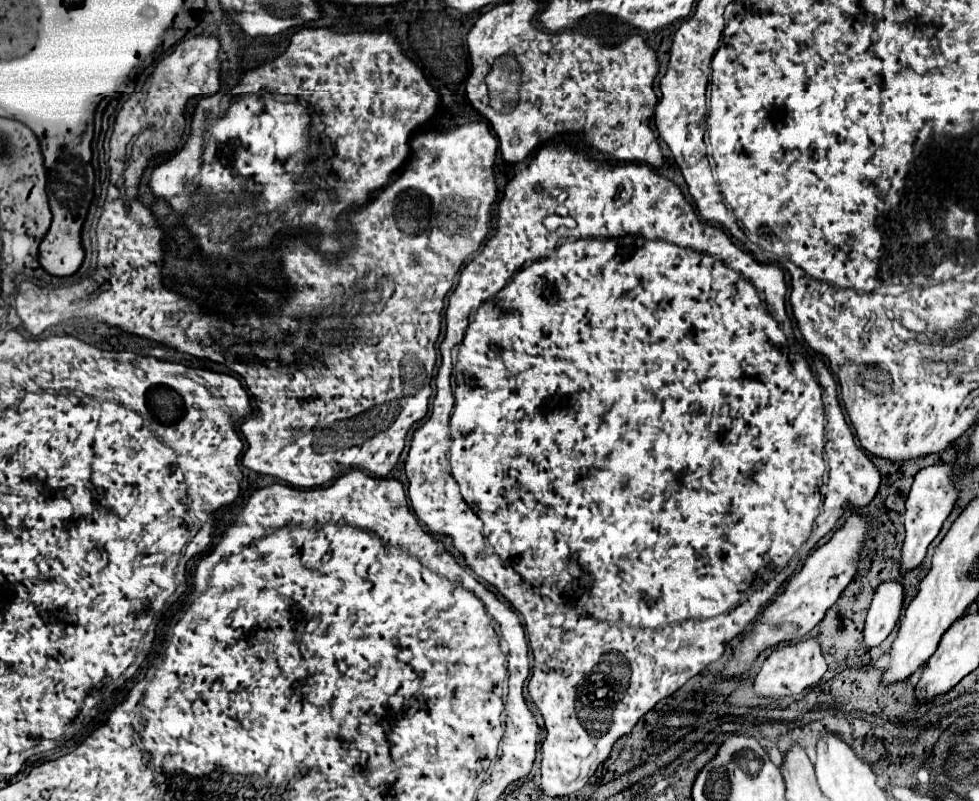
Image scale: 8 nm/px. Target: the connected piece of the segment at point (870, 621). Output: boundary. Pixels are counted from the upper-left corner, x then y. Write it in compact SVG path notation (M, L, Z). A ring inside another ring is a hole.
M887 581L879 585L863 629L863 643L867 649L879 647L881 641L885 641L885 637L893 631L895 623L899 621L901 605L903 587L897 581Z

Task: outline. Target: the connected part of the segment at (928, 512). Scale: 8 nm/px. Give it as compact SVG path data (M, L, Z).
M935 465L935 467L925 467L915 475L913 487L907 495L905 501L905 543L901 547L901 559L899 559L899 573L905 575L913 569L917 569L925 555L927 547L931 541L939 535L943 521L949 517L953 505L957 499L957 477L955 477L955 467L953 465Z

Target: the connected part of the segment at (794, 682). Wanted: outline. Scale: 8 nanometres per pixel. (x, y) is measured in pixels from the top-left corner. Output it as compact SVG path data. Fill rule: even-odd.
M817 639L789 643L789 645L777 647L767 657L761 671L753 679L753 689L759 697L767 697L767 699L779 699L779 697L787 697L787 695L801 695L807 689L817 687L819 681L823 679L825 671L827 671L827 663L821 655L821 647L819 647Z

